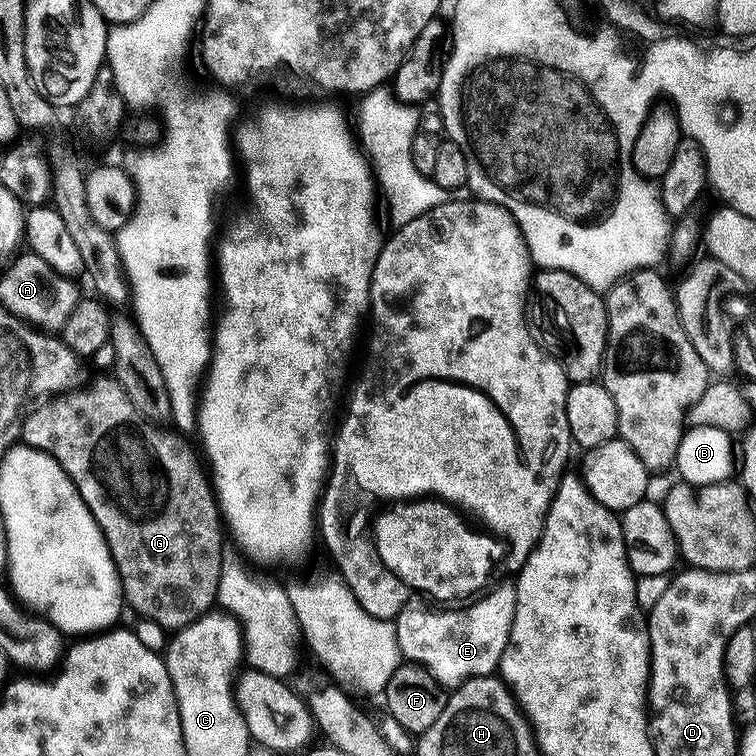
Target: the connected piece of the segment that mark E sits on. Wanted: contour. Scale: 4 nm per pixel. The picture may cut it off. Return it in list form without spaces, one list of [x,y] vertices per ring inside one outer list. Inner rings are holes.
[[[508,582],[487,592],[476,598],[481,600],[468,602],[473,604],[465,608],[449,607],[452,608],[449,612],[414,606],[403,608],[394,619],[401,657],[427,668],[445,686],[459,685],[474,676],[493,675],[500,667],[500,659],[510,638],[516,609],[516,586]]]

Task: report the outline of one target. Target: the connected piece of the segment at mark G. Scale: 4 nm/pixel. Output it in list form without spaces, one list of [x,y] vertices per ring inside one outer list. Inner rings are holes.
[[[111,375],[108,376],[94,381],[89,388],[76,386],[69,391],[53,395],[51,398],[40,402],[42,404],[38,405],[28,417],[26,417],[27,415],[23,417],[22,440],[23,443],[29,444],[32,448],[40,448],[43,452],[50,453],[76,484],[78,494],[82,494],[90,514],[94,514],[94,518],[104,535],[104,541],[108,544],[112,560],[116,563],[116,572],[120,576],[120,587],[127,607],[129,609],[132,607],[137,612],[135,614],[137,617],[150,622],[158,622],[158,626],[162,626],[165,630],[179,630],[185,628],[187,624],[193,624],[200,617],[207,616],[210,609],[216,604],[216,591],[218,590],[218,578],[220,577],[220,557],[222,555],[222,547],[220,548],[222,517],[218,511],[216,497],[212,491],[209,477],[198,459],[197,449],[195,452],[184,441],[187,439],[179,431],[171,430],[172,432],[167,432],[166,429],[159,428],[161,426],[159,423],[153,422],[147,416],[144,416],[138,406],[128,397],[126,389],[119,381]]]

